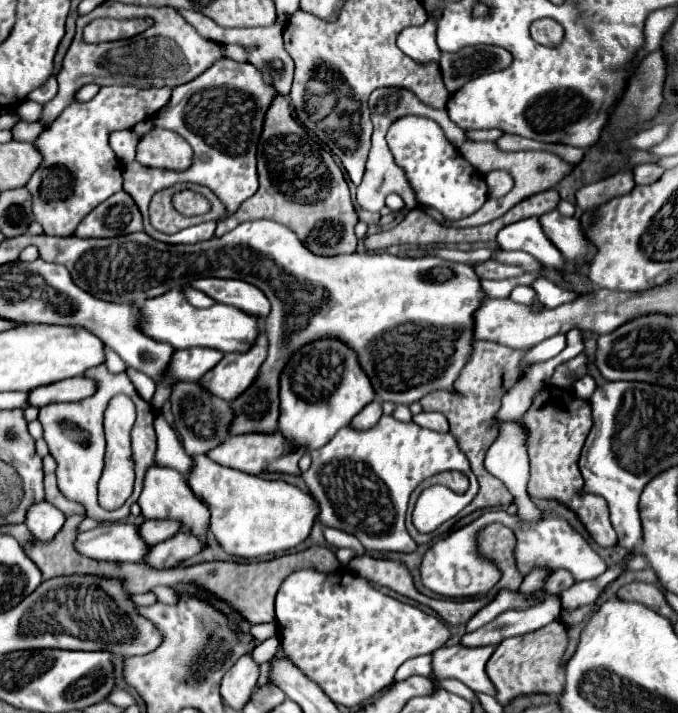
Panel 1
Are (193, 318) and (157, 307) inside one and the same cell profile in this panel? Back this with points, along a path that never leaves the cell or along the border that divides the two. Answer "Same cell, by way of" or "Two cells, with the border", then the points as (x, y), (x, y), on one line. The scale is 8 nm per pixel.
Same cell, by way of (175, 312)

